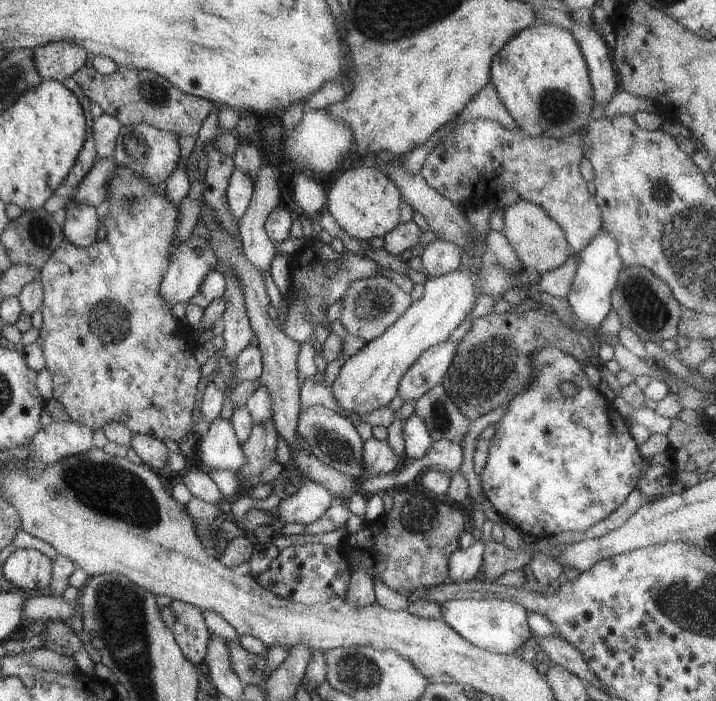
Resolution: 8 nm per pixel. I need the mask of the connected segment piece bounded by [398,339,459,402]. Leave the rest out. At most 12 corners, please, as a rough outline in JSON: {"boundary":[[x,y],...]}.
{"boundary":[[459,342],[429,346],[404,373],[398,396],[416,401],[441,384]]}

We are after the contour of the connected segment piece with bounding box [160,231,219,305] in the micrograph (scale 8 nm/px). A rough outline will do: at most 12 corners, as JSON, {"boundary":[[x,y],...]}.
{"boundary":[[192,231],[173,249],[160,284],[168,304],[188,302],[219,260]]}

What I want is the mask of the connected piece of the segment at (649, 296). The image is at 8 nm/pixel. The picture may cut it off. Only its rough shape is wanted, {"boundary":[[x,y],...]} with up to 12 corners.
{"boundary":[[624,267],[611,305],[643,343],[676,339],[684,307],[650,269]]}

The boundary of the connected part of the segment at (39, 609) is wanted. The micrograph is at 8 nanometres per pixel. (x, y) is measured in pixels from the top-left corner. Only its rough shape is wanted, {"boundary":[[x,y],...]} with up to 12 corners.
{"boundary":[[46,592],[22,604],[25,622],[82,618],[79,597],[68,601]]}

